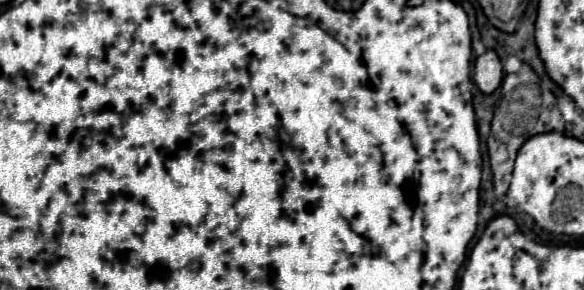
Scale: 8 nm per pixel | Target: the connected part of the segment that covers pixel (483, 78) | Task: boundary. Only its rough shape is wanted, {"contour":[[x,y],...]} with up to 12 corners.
{"contour":[[493,50],[475,60],[473,80],[491,94],[503,80],[503,66]]}

